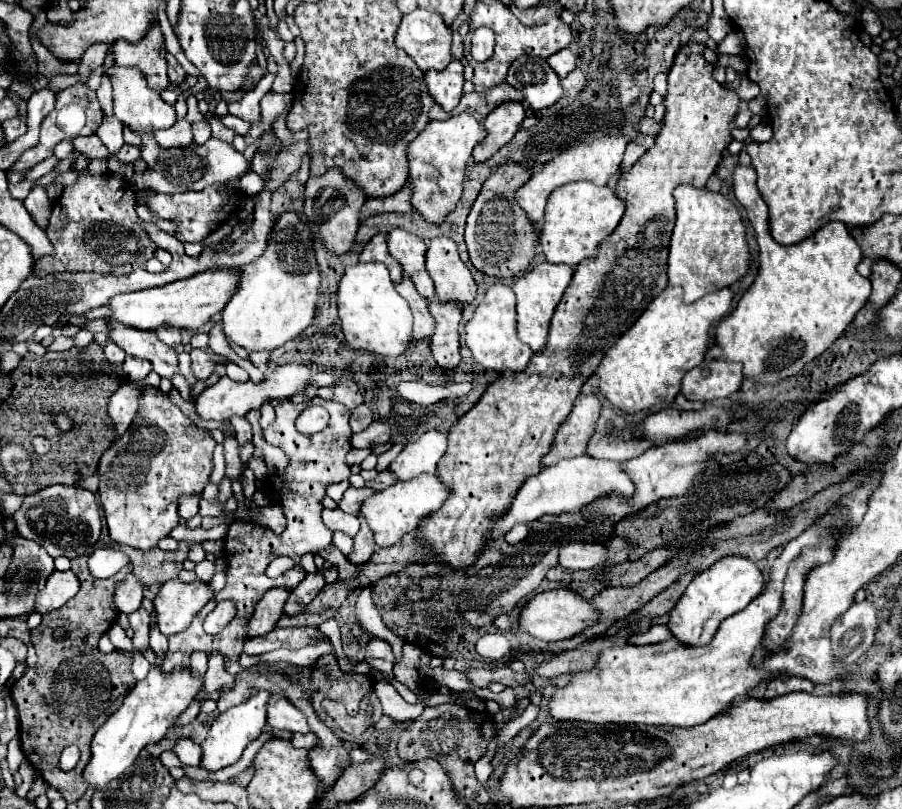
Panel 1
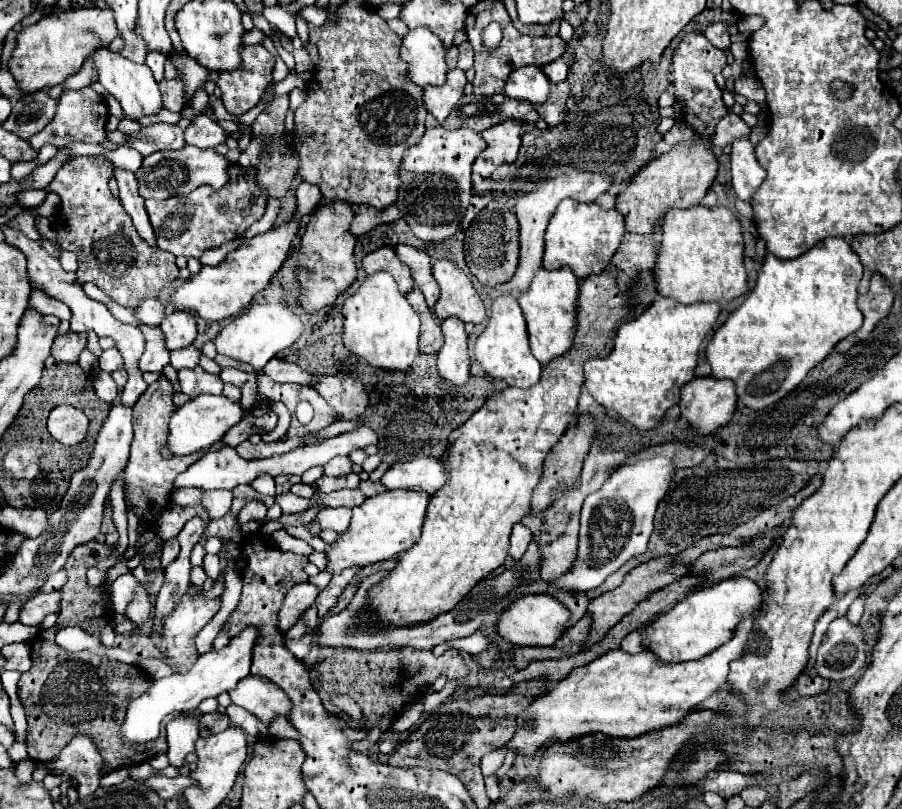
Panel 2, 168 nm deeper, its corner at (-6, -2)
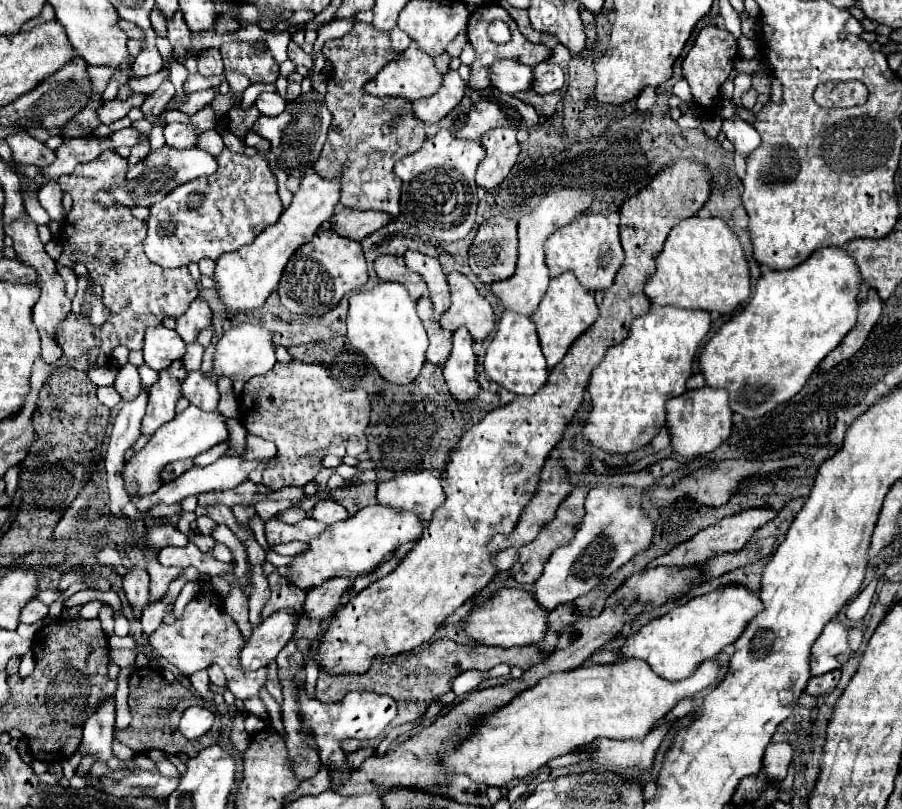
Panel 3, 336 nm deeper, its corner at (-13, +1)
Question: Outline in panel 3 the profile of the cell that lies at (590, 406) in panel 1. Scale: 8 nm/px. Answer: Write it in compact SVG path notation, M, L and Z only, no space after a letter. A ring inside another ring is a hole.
M547 460L545 466L543 466L543 470L541 470L541 476L539 476L539 486L535 488L535 496L531 498L531 502L527 504L527 508L521 512L515 530L513 530L511 534L507 534L507 536L503 536L503 534L493 536L493 540L489 542L489 550L491 550L491 552L501 552L501 550L505 550L505 548L521 548L523 544L531 542L531 540L541 532L543 524L549 522L549 520L555 516L555 510L559 508L559 504L567 498L567 494L569 494L571 490L573 490L573 486L569 484L567 474L565 474L561 462L559 462L559 460Z

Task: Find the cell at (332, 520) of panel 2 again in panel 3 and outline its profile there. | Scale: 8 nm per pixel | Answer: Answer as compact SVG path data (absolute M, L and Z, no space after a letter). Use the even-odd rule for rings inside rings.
M323 500L323 502L317 502L315 508L311 510L311 518L315 520L323 520L325 524L335 524L335 522L341 522L341 520L347 520L349 514L347 510L337 504L335 500Z

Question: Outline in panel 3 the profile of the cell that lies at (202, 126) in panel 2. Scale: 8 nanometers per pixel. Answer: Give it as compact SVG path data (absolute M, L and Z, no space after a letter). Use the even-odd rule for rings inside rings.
M167 124L163 134L165 134L165 144L169 148L191 148L199 138L193 132L191 124Z

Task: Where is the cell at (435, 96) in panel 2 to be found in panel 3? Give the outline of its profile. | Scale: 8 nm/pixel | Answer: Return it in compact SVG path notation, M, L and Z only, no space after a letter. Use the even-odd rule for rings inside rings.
M451 70L443 76L443 84L433 96L429 96L427 100L413 102L413 116L423 122L435 124L443 116L447 116L447 112L451 112L455 104L459 104L459 100L463 98L463 92L465 92L465 82L461 80L459 72Z

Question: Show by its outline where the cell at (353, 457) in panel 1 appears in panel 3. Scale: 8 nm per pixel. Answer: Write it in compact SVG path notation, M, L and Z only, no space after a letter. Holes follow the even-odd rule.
M291 360L285 364L277 362L267 374L255 376L253 382L249 380L243 386L239 398L239 410L247 434L255 434L265 440L273 440L277 444L277 460L271 468L265 470L263 478L263 484L271 490L281 490L285 486L303 488L307 482L311 482L321 470L321 460L325 458L325 452L331 444L345 444L349 456L357 456L368 448L365 428L369 426L371 402L367 392L359 388L345 390L341 386L335 386L333 380L327 376L325 368L319 364L305 364L301 360Z

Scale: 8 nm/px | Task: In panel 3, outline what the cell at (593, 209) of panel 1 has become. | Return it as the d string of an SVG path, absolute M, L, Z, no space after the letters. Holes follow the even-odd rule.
M581 214L571 224L559 228L545 242L545 264L549 268L549 276L561 276L563 272L573 272L579 284L589 290L603 290L613 284L617 270L623 264L623 248L619 242L619 228L611 224L605 216L599 214Z

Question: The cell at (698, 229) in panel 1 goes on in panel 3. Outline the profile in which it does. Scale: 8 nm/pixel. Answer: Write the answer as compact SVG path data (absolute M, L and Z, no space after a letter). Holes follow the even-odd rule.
M687 218L681 220L667 236L663 252L655 258L657 270L647 280L645 294L651 304L677 306L705 312L733 312L751 292L749 268L739 238L721 218Z

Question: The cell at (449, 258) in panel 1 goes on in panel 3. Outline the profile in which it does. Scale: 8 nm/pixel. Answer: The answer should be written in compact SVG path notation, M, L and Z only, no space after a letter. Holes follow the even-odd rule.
M451 272L447 280L451 286L451 308L441 316L441 328L455 332L465 326L475 342L483 342L495 328L491 304L477 292L467 276Z

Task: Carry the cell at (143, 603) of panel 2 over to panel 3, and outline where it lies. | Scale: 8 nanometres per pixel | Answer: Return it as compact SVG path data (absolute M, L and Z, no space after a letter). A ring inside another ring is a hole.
M131 566L127 570L127 574L123 576L123 592L125 592L129 604L143 610L147 606L147 596L149 596L147 588L149 588L147 570L139 568L139 566Z

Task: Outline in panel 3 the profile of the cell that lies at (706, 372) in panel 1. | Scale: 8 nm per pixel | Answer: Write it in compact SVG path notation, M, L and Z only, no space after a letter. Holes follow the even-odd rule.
M713 388L687 390L685 394L667 400L665 412L667 412L665 428L669 430L671 446L677 454L685 458L703 456L703 454L713 452L731 434L733 412L729 410L729 396L723 390L713 390Z

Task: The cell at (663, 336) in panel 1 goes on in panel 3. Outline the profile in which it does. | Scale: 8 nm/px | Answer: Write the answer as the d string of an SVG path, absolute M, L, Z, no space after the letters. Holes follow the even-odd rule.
M653 306L647 312L647 316L641 316L639 320L635 320L627 340L609 348L603 362L591 374L591 380L587 386L591 394L591 414L583 428L583 438L591 446L613 456L623 456L649 444L663 428L665 400L685 392L685 382L691 376L691 364L693 364L695 352L703 336L709 332L709 326L711 326L711 318L707 312L683 310L675 306Z

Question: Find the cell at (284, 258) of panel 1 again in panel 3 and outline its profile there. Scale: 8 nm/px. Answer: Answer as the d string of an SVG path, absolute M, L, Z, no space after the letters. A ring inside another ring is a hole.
M241 324L221 336L217 342L217 350L213 356L213 374L215 376L225 376L229 380L241 380L249 382L253 376L265 374L271 366L275 366L275 344L273 344L273 334L261 326L249 326Z

